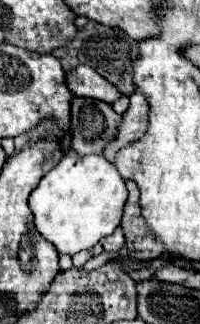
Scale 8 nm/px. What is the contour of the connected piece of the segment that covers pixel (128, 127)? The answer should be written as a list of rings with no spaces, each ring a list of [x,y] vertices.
[[[135,91],[131,95],[131,103],[129,109],[123,115],[123,125],[119,127],[119,137],[107,147],[107,153],[103,153],[109,161],[113,161],[117,149],[121,149],[121,145],[129,145],[131,141],[137,141],[149,123],[149,105],[145,101],[145,95],[141,91]]]

